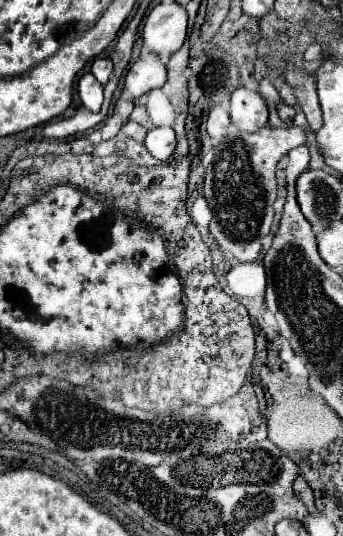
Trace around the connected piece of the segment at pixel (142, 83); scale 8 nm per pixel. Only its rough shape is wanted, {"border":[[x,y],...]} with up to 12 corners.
{"border":[[141,53],[125,75],[123,93],[137,99],[163,87],[161,57]]}

